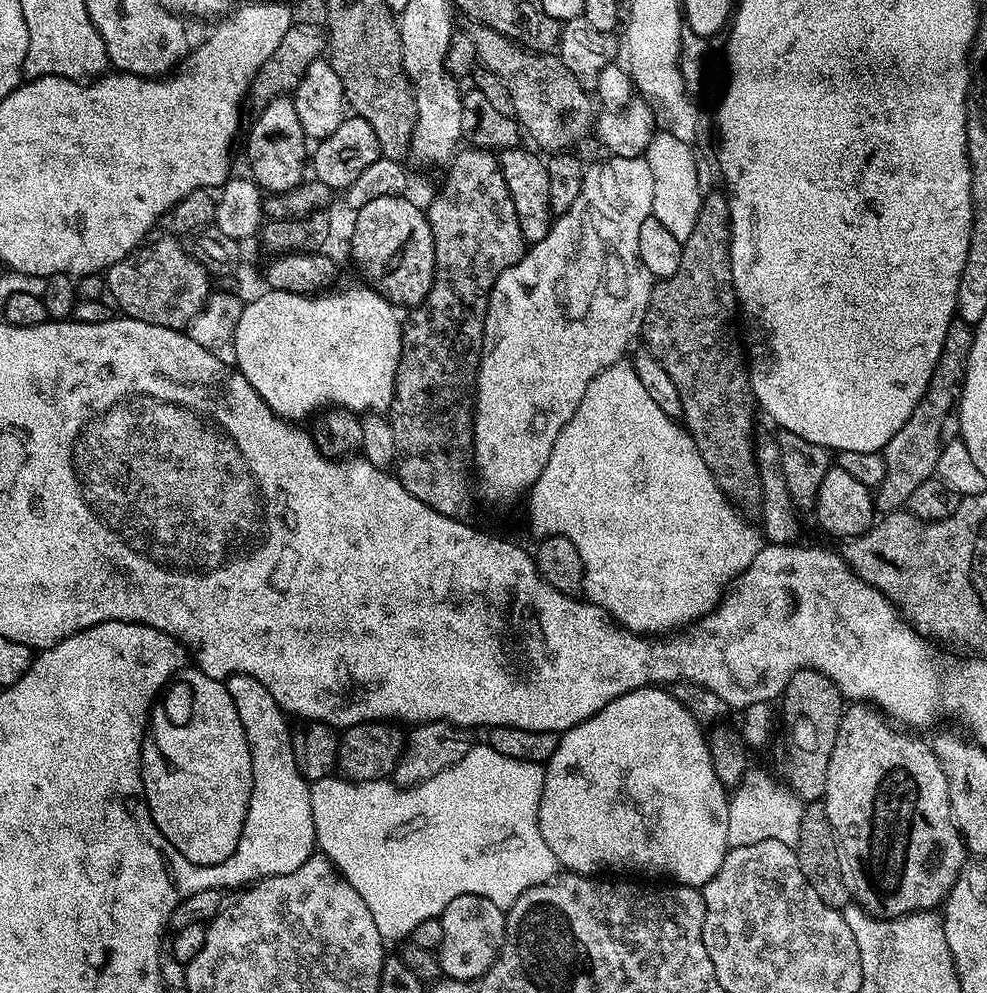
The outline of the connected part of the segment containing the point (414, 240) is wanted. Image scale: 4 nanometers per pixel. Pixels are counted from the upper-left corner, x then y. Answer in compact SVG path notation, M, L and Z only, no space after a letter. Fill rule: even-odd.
M407 195L391 196L390 198L374 198L374 202L366 202L366 206L355 209L356 225L352 228L352 260L360 267L371 287L381 296L385 296L393 306L411 310L430 294L430 286L434 278L436 263L434 262L434 234L430 230L425 209Z

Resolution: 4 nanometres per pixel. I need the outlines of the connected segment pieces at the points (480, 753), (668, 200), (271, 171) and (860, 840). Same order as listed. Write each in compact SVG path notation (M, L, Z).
M480 742L480 743L477 743L477 744L476 744L476 745L475 745L475 746L473 746L473 747L472 747L472 748L471 748L471 750L469 750L469 752L468 752L468 753L467 753L467 754L466 754L466 758L462 758L462 759L461 759L461 760L459 760L459 761L458 761L458 762L454 762L454 766L450 766L450 767L449 767L449 768L447 768L447 769L446 769L446 770L442 770L442 774L434 774L434 778L430 778L430 779L429 779L429 780L421 780L421 781L420 781L420 783L419 783L419 784L414 784L414 785L411 785L411 786L397 786L397 785L396 785L396 784L395 784L395 783L393 783L393 781L392 781L392 780L391 780L391 779L388 779L388 778L385 778L385 779L382 779L382 780L358 780L358 781L355 781L355 780L349 780L349 779L347 779L347 778L339 778L339 779L340 779L340 780L336 780L336 779L337 779L337 777L336 777L336 776L335 776L335 775L330 775L330 776L327 776L327 777L326 777L326 778L322 778L322 779L321 779L321 780L314 780L314 781L311 781L311 784L310 784L310 787L309 787L309 790L308 790L308 793L309 793L309 794L310 794L310 806L311 806L311 807L312 807L312 813L313 813L313 814L314 814L314 834L315 834L315 835L316 835L316 846L317 846L317 849L319 849L319 851L320 851L320 852L321 852L321 853L323 853L323 855L325 855L325 856L327 856L327 857L328 857L328 859L329 859L329 860L331 860L331 861L332 861L332 863L333 863L333 864L335 864L335 865L336 865L336 871L337 871L337 872L339 872L339 873L340 873L340 875L341 875L341 876L343 876L343 878L344 878L344 880L345 880L345 881L346 881L346 882L350 882L350 883L351 883L351 884L352 884L352 885L353 885L353 886L354 886L354 890L358 890L358 894L362 894L362 902L366 902L366 906L370 906L370 914L374 914L374 923L376 923L376 924L377 924L377 925L378 925L378 934L382 934L382 935L383 935L383 936L384 936L384 939L385 939L385 941L388 941L388 942L392 942L392 940L400 940L400 939L401 939L401 940L400 940L400 941L403 941L403 940L404 940L404 939L405 939L405 938L408 938L408 937L404 937L404 938L403 938L403 936L408 936L408 935L410 935L410 934L411 934L411 932L412 932L412 931L414 931L414 930L415 930L415 928L416 928L416 927L418 927L418 926L419 926L419 924L424 924L424 923L426 923L426 922L427 922L427 920L432 920L432 921L435 921L435 920L436 920L436 919L437 919L437 917L439 917L439 915L440 915L440 913L441 913L441 912L443 912L443 911L444 911L444 908L445 908L445 907L446 907L446 906L447 906L447 905L448 905L448 904L449 904L449 903L450 903L450 901L451 901L451 900L453 900L453 899L454 899L454 898L458 898L458 897L459 897L459 896L461 896L461 895L462 895L462 894L478 894L478 895L479 895L479 896L481 896L481 897L482 897L482 898L490 898L490 902L494 902L494 906L498 906L498 907L499 907L499 908L503 908L503 909L505 909L505 910L507 910L507 909L509 909L509 908L511 908L511 907L512 907L512 904L513 904L513 903L514 903L514 902L518 902L518 898L519 898L519 897L520 897L520 896L521 896L521 894L523 894L523 892L525 892L525 891L526 891L526 890L530 890L530 889L531 889L531 888L533 888L533 887L534 887L534 886L538 886L538 885L539 885L539 884L544 884L544 883L545 883L545 882L547 882L547 881L548 881L548 880L550 880L550 879L553 879L553 877L555 877L555 876L556 876L556 875L557 875L557 872L558 872L558 865L557 865L557 863L556 863L556 859L555 859L555 858L554 858L554 850L550 850L550 846L546 846L546 838L542 838L542 830L541 830L541 829L540 829L540 823L539 823L539 822L538 822L538 810L539 810L539 809L540 809L540 799L541 799L541 798L542 798L542 790L543 790L543 789L544 789L544 768L543 768L543 767L541 767L541 765L539 765L539 764L531 764L531 763L530 763L530 762L518 762L518 761L517 761L517 760L515 760L515 759L514 759L514 758L502 758L502 754L498 754L498 750L494 750L494 749L493 749L493 748L491 748L491 747L490 747L490 745L489 745L489 744L488 744L488 743L487 743L487 742Z
M660 130L650 142L646 159L650 162L650 174L654 174L652 215L674 235L674 238L683 243L694 230L702 199L693 145L676 138L670 131Z
M291 95L278 96L265 108L259 109L255 116L256 121L248 132L251 179L268 194L294 190L294 186L306 179L306 165L310 160L310 144L304 135L304 127L300 124L295 99Z
M852 702L840 713L840 725L838 734L834 738L834 750L830 750L830 766L826 766L826 790L822 797L822 807L832 827L836 848L840 851L840 865L844 881L848 884L851 899L861 908L866 909L870 915L878 916L881 920L892 920L895 916L908 916L911 912L931 912L939 909L947 900L954 882L966 867L964 839L960 837L960 832L952 817L946 774L942 774L942 766L938 766L938 758L934 754L931 743L927 739L919 740L916 736L919 735L909 734L894 726L893 721L879 708L863 702Z

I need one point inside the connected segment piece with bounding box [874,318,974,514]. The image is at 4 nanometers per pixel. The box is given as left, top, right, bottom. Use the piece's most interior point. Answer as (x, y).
(911, 457)

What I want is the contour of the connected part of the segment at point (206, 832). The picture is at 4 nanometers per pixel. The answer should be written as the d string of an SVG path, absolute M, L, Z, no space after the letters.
M195 667L181 669L149 713L148 728L154 724L164 730L190 730L190 738L198 738L198 748L212 748L212 752L202 754L202 842L178 846L196 862L224 862L240 844L253 786L249 742L227 685Z

